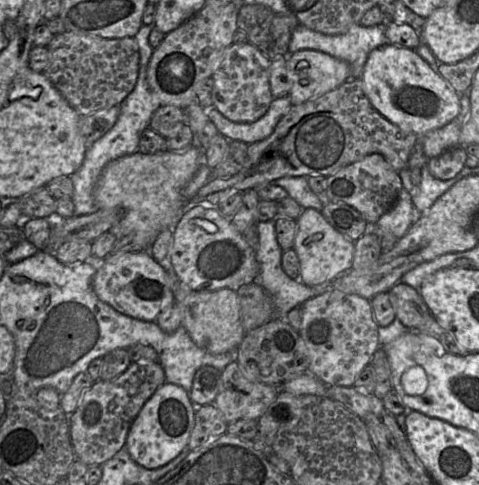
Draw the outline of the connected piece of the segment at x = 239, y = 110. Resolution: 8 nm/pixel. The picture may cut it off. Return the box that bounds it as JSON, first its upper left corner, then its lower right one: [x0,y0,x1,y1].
[212,43,274,123]

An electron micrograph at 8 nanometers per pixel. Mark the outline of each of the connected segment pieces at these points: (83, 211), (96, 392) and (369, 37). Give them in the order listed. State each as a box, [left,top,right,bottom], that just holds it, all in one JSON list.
[[70,25,161,216],[69,362,166,466],[283,14,388,78]]

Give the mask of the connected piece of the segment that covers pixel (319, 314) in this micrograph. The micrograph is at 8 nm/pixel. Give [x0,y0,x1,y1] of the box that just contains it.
[298,289,381,387]

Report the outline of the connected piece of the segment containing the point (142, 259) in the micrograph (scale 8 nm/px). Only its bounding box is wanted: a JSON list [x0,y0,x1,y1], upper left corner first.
[93,251,174,322]

